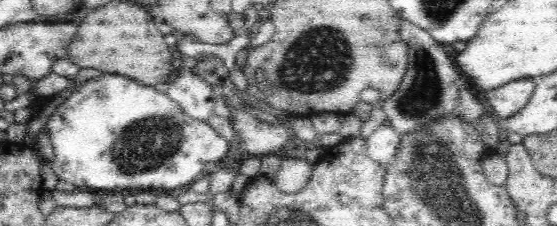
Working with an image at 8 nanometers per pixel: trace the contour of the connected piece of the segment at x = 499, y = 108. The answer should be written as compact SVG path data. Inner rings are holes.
M527 77L486 91L487 101L500 121L506 121L525 107L534 93L536 83L537 79Z

